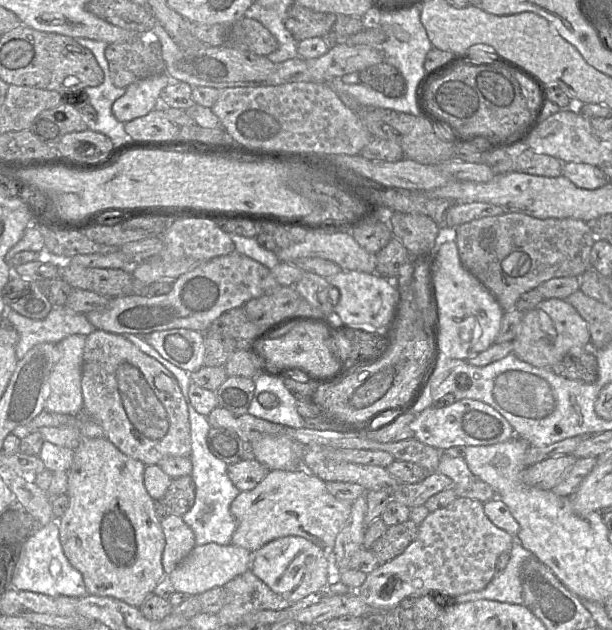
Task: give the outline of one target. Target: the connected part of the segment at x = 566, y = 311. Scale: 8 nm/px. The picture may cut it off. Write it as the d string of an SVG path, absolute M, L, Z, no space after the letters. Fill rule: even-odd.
M543 299L533 309L524 313L513 351L520 360L538 367L550 368L574 347L589 348L590 332L586 321L565 299Z

